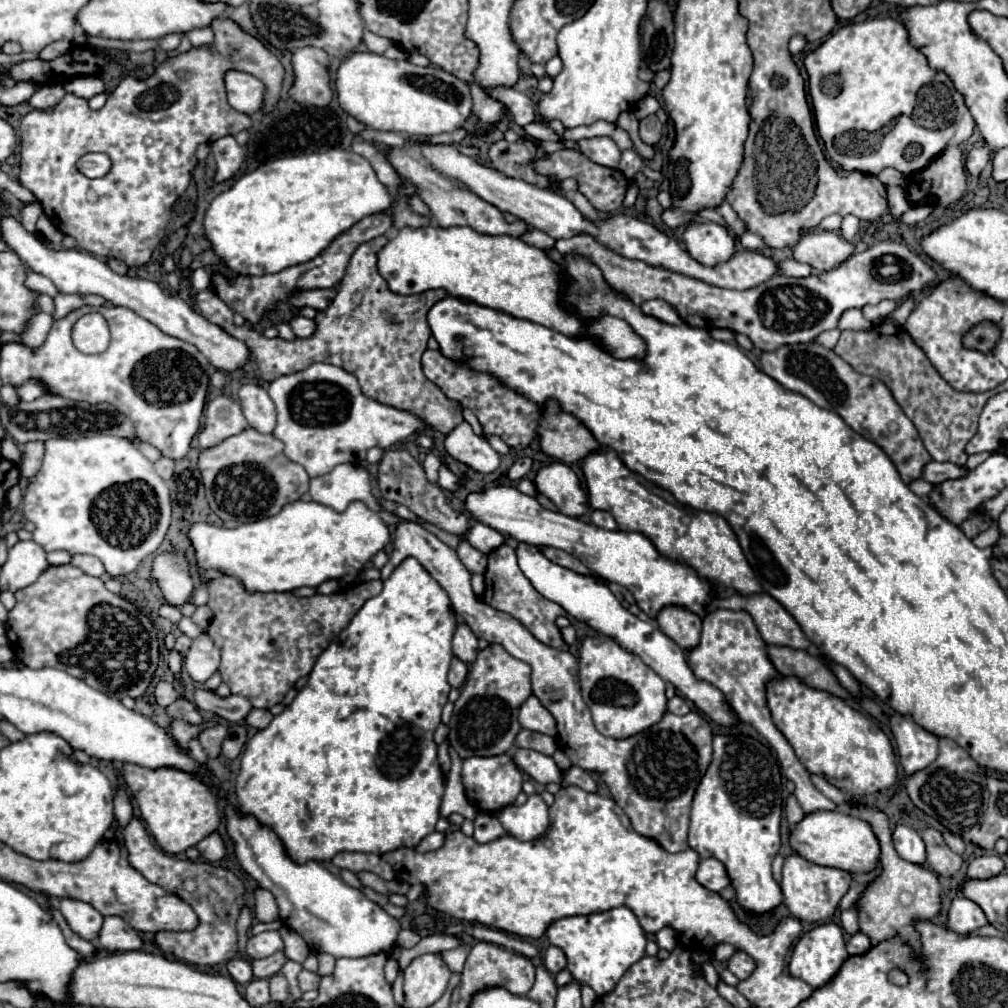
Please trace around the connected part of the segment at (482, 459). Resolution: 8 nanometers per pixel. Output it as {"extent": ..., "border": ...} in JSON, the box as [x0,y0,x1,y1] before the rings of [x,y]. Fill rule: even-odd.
{"extent":[444,422,500,474],"border":[[[468,422],[458,424],[450,434],[446,434],[444,448],[452,458],[482,474],[494,472],[500,464],[498,452],[482,436],[476,436]]]}

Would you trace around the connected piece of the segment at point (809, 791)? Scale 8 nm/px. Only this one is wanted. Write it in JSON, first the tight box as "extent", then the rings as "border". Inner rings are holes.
{"extent":[686,610,836,814],"border":[[[716,610],[704,616],[702,630],[700,630],[700,642],[698,646],[686,650],[686,662],[692,668],[694,676],[698,680],[706,680],[708,684],[716,686],[722,694],[730,710],[736,714],[738,720],[752,724],[776,750],[782,772],[788,780],[796,784],[794,796],[798,798],[802,810],[806,814],[816,810],[836,810],[834,802],[830,802],[820,790],[816,790],[810,782],[810,772],[800,764],[796,758],[790,742],[784,738],[784,734],[774,726],[768,704],[766,704],[766,684],[774,678],[782,678],[782,674],[774,668],[774,664],[768,658],[766,642],[762,642],[762,636],[756,630],[754,620],[744,610]]]}

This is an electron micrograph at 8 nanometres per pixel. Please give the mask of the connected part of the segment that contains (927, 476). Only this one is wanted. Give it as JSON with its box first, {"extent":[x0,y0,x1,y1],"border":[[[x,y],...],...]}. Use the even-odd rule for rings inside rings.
{"extent":[922,462,966,484],"border":[[[928,462],[924,468],[922,468],[922,478],[930,484],[938,484],[938,482],[944,482],[946,478],[960,478],[962,474],[966,474],[964,468],[960,466],[954,466],[952,462]]]}

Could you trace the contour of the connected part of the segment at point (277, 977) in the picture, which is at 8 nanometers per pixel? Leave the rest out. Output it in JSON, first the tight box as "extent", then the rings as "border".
{"extent":[270,974,288,1002],"border":[[[274,974],[270,978],[270,996],[274,1002],[284,1002],[288,998],[288,982],[282,978],[282,974]]]}

